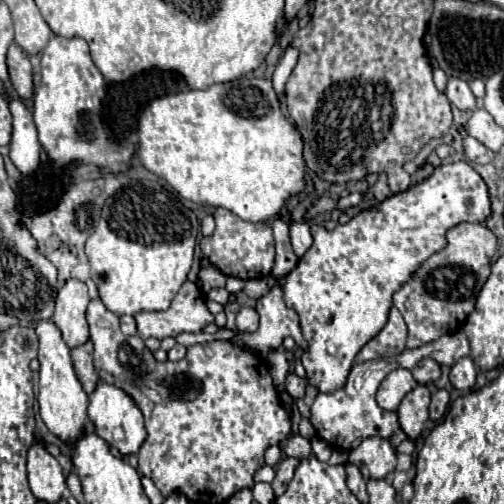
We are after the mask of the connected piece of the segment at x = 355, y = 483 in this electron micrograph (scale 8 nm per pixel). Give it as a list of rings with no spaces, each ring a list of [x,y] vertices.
[[[346,464],[346,474],[348,474],[348,488],[354,492],[354,496],[360,502],[368,502],[368,492],[366,492],[366,480],[360,474],[358,466],[354,464]]]

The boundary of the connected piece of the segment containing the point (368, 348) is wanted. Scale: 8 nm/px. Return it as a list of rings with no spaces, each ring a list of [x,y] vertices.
[[[392,306],[386,326],[358,352],[356,362],[398,356],[404,348],[406,348],[406,324],[404,324],[398,308]]]

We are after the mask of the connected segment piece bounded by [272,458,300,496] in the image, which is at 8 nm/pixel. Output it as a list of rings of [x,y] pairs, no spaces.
[[[284,458],[284,460],[282,460],[282,464],[280,464],[278,470],[276,470],[276,478],[274,478],[274,482],[272,482],[272,488],[274,488],[274,494],[276,494],[276,496],[284,494],[284,490],[286,490],[286,486],[288,486],[288,482],[292,480],[294,470],[296,470],[298,464],[300,464],[300,458]]]

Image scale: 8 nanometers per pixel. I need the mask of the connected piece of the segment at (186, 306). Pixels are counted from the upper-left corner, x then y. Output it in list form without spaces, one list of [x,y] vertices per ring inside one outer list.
[[[186,280],[176,298],[166,312],[138,312],[136,316],[138,336],[146,338],[166,338],[180,332],[200,332],[206,324],[214,322],[214,316],[204,304],[202,290]]]

